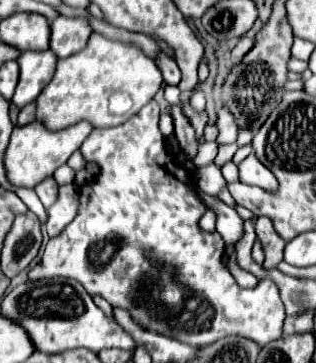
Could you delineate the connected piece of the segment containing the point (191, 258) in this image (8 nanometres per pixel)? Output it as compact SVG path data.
M149 101L145 109L123 125L93 129L83 141L81 153L85 159L95 161L101 171L95 179L79 187L77 217L47 243L41 261L29 271L29 279L75 279L89 295L101 295L111 307L127 309L133 321L143 329L193 347L205 347L229 335L251 339L263 347L281 337L285 307L275 283L265 279L253 289L239 287L223 263L225 245L221 235L199 227L199 219L207 209L197 201L195 185L191 185L191 171L167 151L165 137L159 131L159 105L155 101Z

